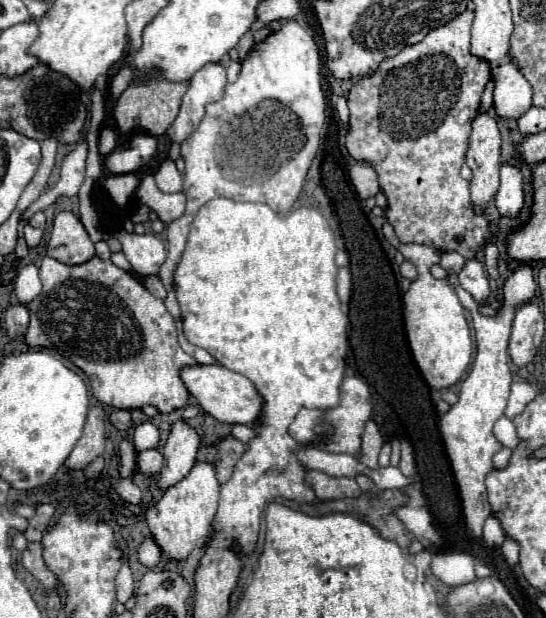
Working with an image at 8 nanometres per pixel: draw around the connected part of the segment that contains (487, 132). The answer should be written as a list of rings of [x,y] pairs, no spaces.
[[[488,113],[476,115],[472,121],[466,163],[474,173],[470,181],[472,207],[474,213],[482,213],[500,187],[500,131]]]

